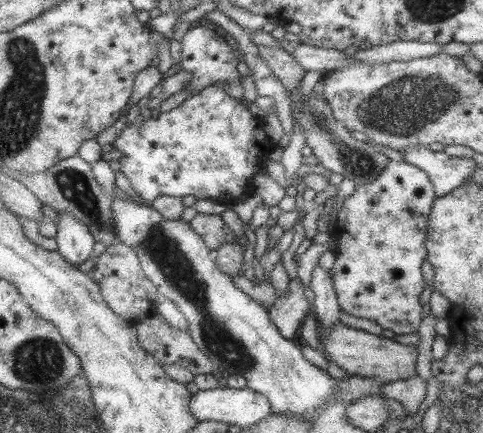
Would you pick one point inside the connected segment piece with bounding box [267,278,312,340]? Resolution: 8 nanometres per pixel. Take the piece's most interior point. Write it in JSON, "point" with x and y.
{"point":[287,312]}

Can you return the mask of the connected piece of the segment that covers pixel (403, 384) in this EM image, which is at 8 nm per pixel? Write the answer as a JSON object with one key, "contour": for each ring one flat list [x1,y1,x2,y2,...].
{"contour":[[417,376,412,378,383,383,378,394,384,400,391,399,399,402,406,415,416,414,426,393,426,382]]}

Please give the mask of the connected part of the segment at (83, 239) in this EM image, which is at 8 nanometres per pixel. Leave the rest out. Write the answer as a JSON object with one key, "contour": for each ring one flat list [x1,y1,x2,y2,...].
{"contour":[[56,212,56,216,57,232,54,239,57,244,57,254,60,254,66,263,74,267,87,261,89,256,93,255,91,248,94,243,87,226,79,222,79,218,75,220,71,212,69,214]]}

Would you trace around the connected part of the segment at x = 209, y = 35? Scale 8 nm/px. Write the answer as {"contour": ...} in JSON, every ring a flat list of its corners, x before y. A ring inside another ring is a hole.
{"contour":[[198,25,185,32,180,42,180,49,181,56,179,65,181,69,191,74,190,82,183,87,183,89,189,88,189,94,197,93,202,88,211,86,211,84,223,84,223,86,225,86,225,92,227,92,231,98,238,100,242,98,243,89,240,83,241,76,236,69,238,60,224,39,221,39,213,31]]}

